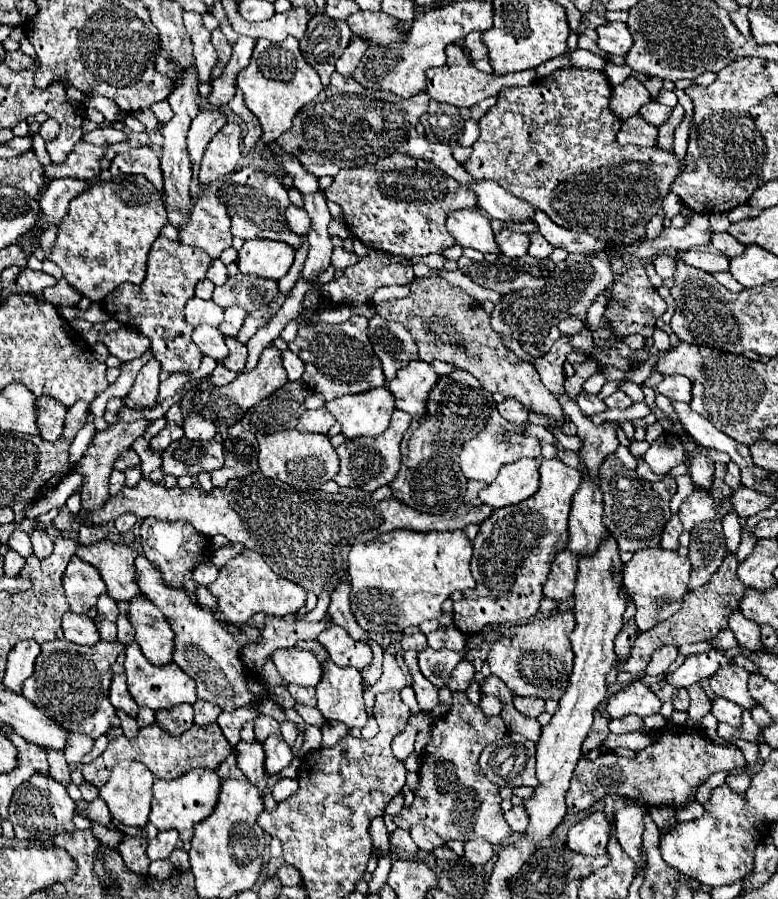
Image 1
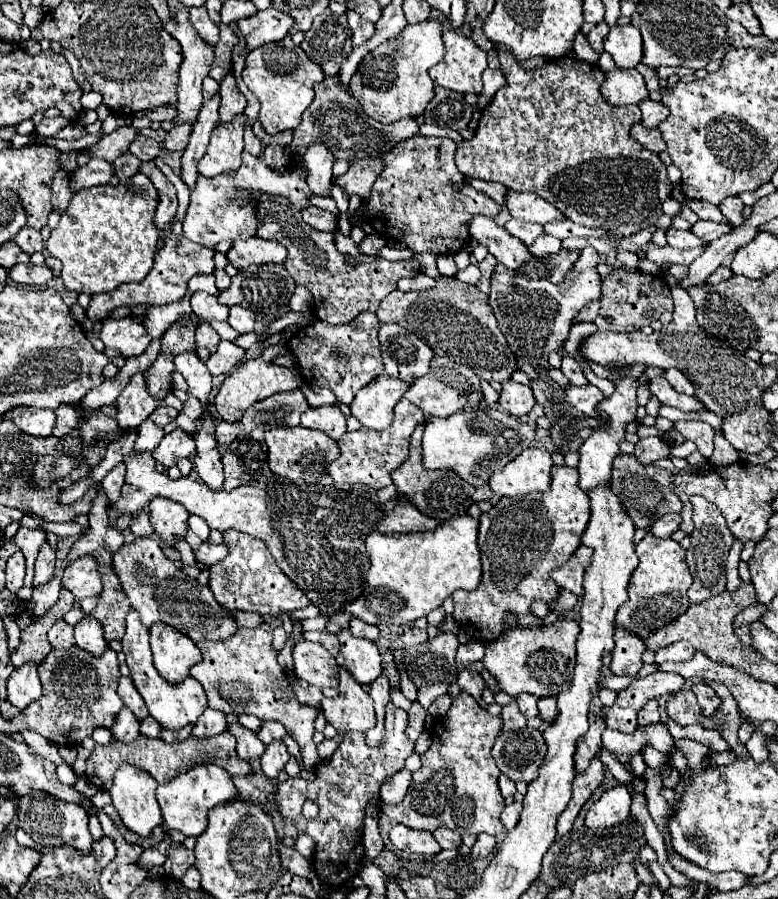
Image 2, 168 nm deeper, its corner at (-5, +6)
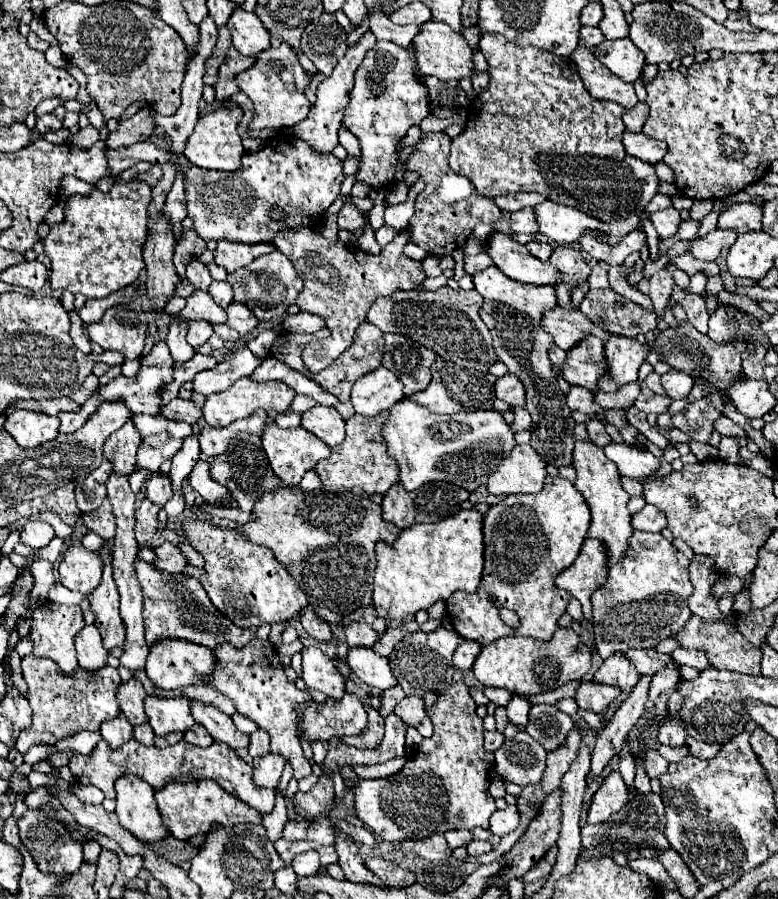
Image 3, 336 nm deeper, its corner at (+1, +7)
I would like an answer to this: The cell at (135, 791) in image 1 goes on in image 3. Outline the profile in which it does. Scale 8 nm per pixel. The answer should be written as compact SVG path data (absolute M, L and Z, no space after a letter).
M134 774L116 780L116 816L124 830L130 830L142 842L154 842L168 836L158 814L154 790Z

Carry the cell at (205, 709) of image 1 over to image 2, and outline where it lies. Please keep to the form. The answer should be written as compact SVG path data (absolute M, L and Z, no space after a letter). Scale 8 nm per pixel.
M206 707L206 711L198 719L198 723L192 727L192 735L194 737L214 737L214 735L222 733L224 727L226 727L226 715L218 713L216 709Z

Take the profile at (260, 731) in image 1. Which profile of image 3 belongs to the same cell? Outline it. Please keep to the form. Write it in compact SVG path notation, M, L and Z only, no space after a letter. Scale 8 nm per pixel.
M258 728L258 730L250 736L248 752L250 752L252 758L262 756L262 754L268 754L268 752L270 752L270 736L268 736L268 732L264 732L262 728Z

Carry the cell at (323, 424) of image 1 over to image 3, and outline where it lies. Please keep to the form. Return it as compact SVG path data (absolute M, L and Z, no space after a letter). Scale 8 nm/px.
M314 406L302 414L302 428L316 434L330 448L344 440L344 420L336 408Z

